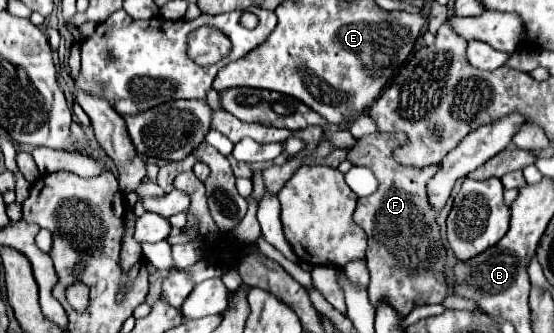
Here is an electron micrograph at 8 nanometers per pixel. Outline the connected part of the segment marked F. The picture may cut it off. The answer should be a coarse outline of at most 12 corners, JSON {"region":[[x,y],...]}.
{"region":[[372,133],[346,157],[372,169],[358,199],[369,301],[400,315],[452,293],[430,205],[440,163],[396,161],[404,133]]}

